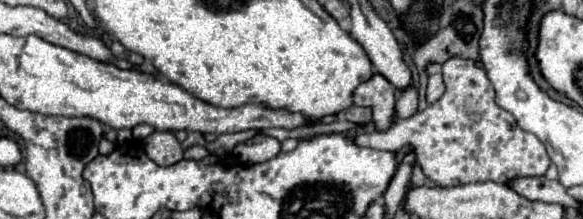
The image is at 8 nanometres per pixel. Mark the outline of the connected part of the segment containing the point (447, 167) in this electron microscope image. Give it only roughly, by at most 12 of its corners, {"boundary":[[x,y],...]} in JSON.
{"boundary":[[472,60],[446,92],[362,148],[412,144],[444,188],[546,174],[544,144]]}

